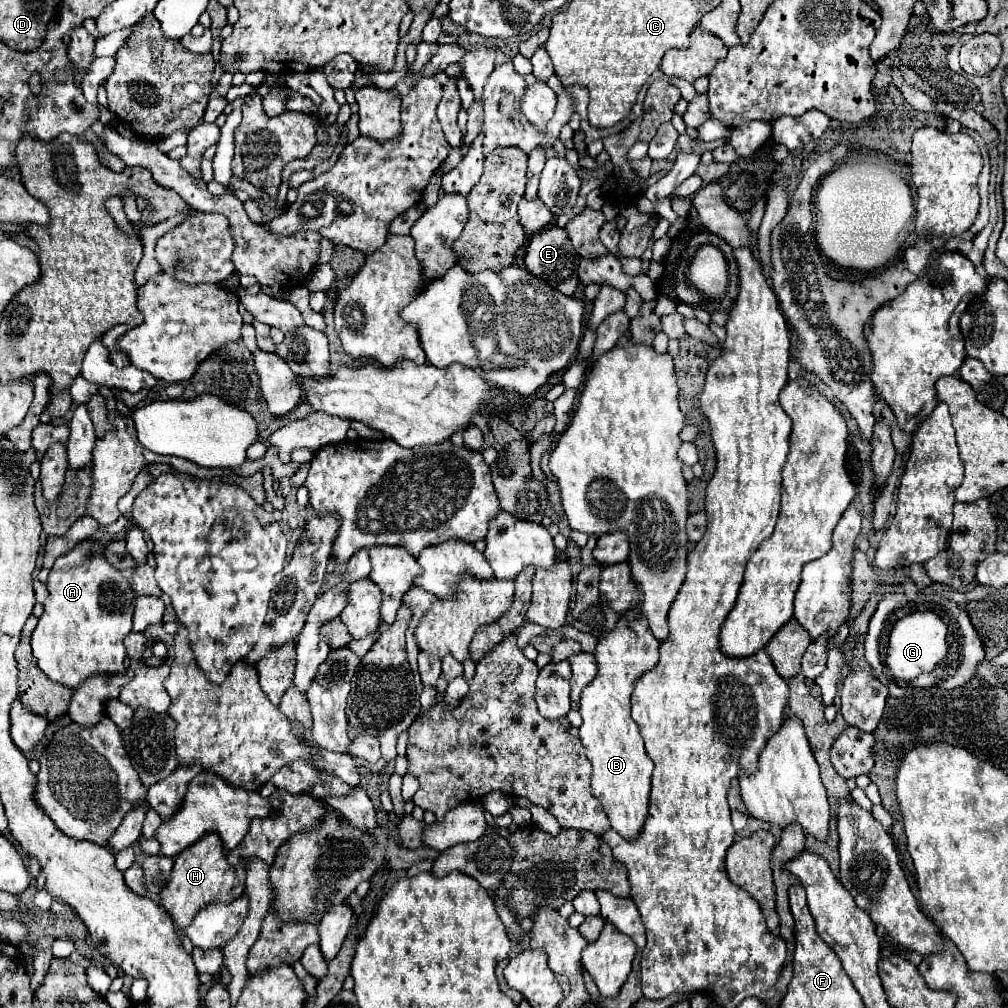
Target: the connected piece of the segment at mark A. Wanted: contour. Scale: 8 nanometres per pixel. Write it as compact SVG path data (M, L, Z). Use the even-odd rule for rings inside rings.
M88 539L78 543L72 551L58 557L54 567L50 569L48 577L48 599L44 601L44 613L32 633L32 655L36 657L38 667L60 685L66 685L70 689L76 689L92 675L112 675L112 673L124 673L124 637L132 631L132 609L134 609L134 593L126 577L114 569L106 557L100 545L94 547L94 553L90 557L90 543Z

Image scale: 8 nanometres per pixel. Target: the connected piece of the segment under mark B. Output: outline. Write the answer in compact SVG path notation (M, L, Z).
M620 615L616 627L606 633L596 647L598 675L582 691L580 699L580 715L584 719L580 739L592 763L592 793L602 803L610 827L628 841L638 839L646 821L652 777L652 761L644 751L638 725L630 717L630 697L634 683L658 665L658 647L660 643L650 633L646 619L626 621L624 615Z

